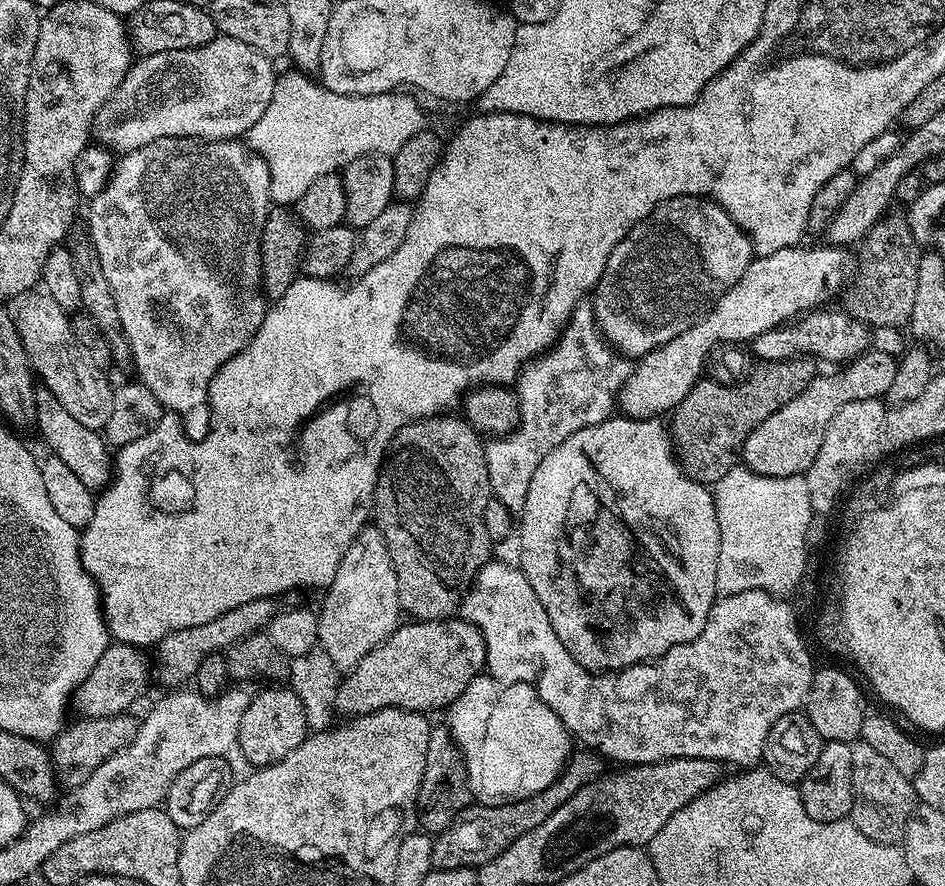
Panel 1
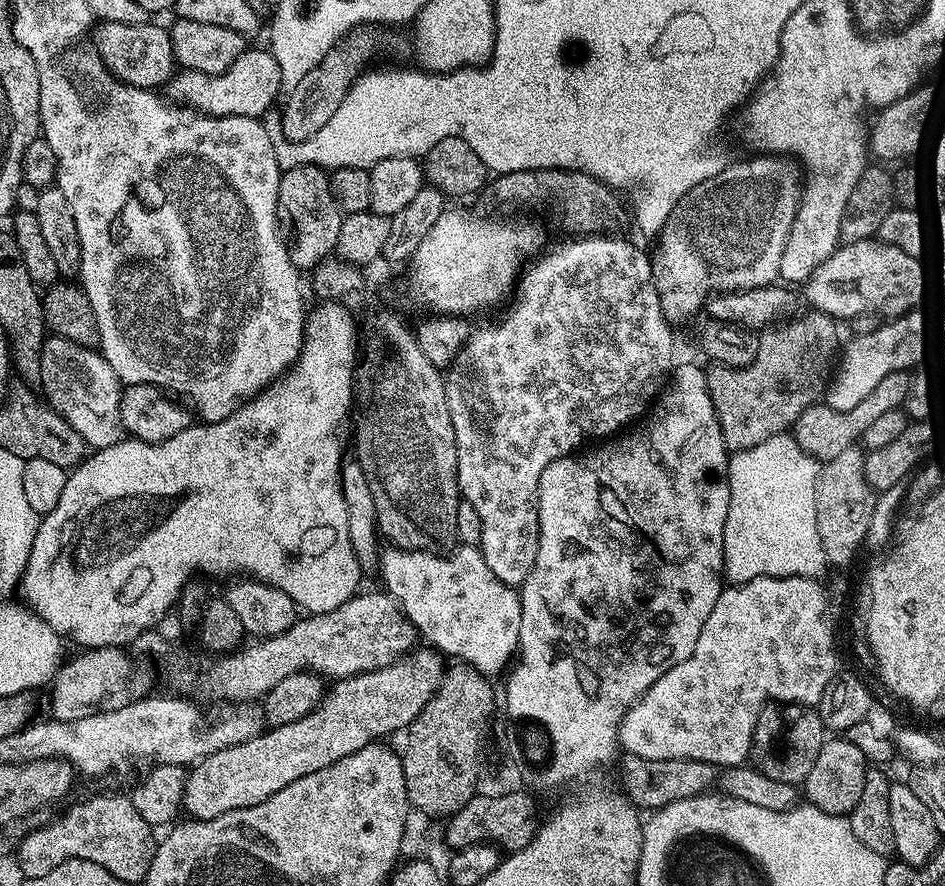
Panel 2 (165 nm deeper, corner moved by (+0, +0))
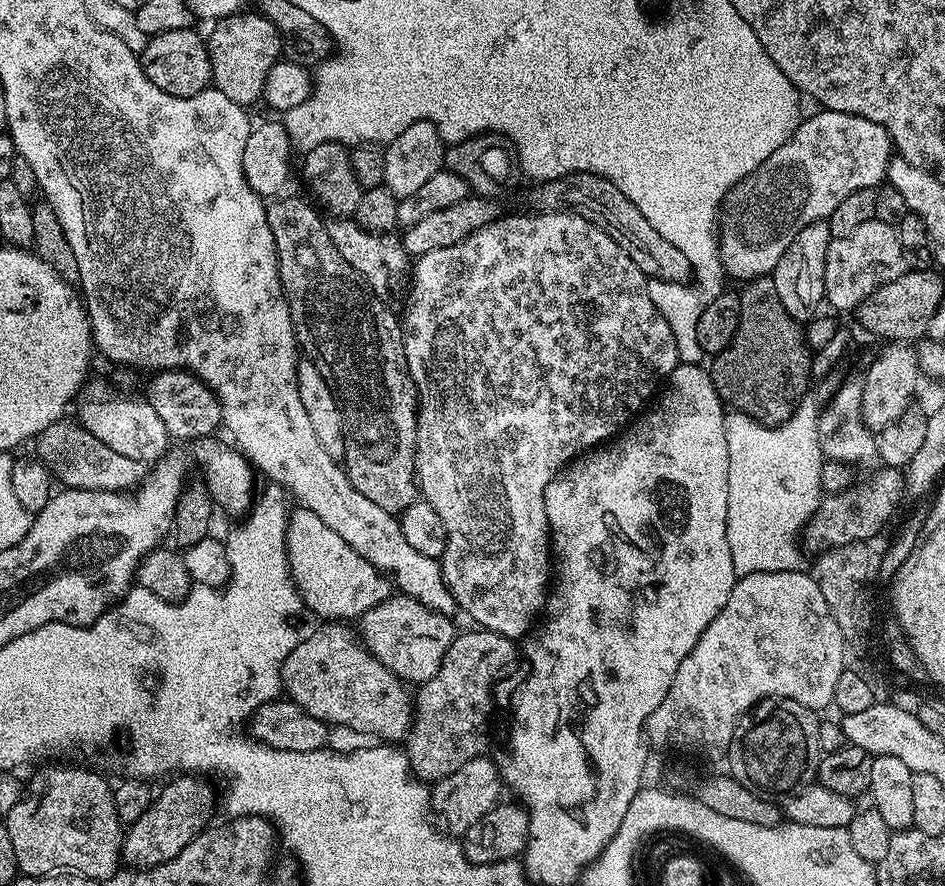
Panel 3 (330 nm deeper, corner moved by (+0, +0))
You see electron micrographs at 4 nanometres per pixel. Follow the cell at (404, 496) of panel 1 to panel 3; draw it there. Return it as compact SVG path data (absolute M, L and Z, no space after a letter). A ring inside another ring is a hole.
M287 196L273 199L267 205L267 210L270 230L276 243L278 274L296 331L299 351L310 362L314 362L314 366L318 366L318 374L326 378L326 386L330 386L336 396L336 403L340 406L344 435L342 467L348 475L348 481L352 483L354 490L358 490L358 494L366 494L366 498L370 498L370 502L375 502L377 506L382 506L382 510L399 514L406 511L418 498L418 397L404 357L404 330L401 321L397 313L395 316L380 301L381 297L364 283L363 275L352 268L346 258L342 258L338 246L330 242L325 221L320 221L321 213L311 203L308 205L296 196Z

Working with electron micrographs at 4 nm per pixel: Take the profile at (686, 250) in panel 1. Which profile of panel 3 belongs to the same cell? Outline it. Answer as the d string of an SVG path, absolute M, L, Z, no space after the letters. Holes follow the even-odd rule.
M816 110L812 117L801 119L794 134L762 166L739 180L718 209L718 255L724 271L739 282L753 280L756 276L767 276L778 266L778 258L786 254L786 246L798 240L799 232L811 224L827 221L841 202L854 190L873 190L885 183L888 162L893 159L894 149L888 132L878 122L854 114L842 114L827 110Z

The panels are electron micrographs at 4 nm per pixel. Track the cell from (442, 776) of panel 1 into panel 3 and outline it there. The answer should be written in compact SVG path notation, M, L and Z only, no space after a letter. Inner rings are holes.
M461 631L450 642L438 674L419 685L414 696L412 728L406 737L408 766L413 775L435 782L453 774L488 751L488 715L492 712L492 683L507 664L518 660L517 645L497 632Z

